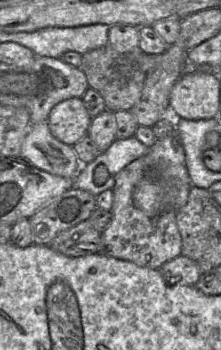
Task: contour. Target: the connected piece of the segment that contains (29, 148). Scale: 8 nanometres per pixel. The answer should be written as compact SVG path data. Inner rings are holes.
M47 120L30 126L20 156L43 171L65 178L74 178L81 168L73 147L52 135Z

